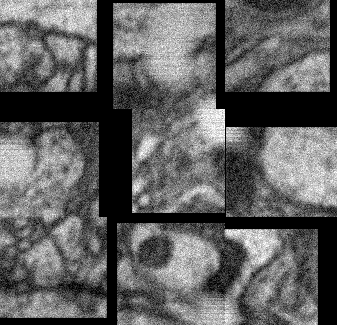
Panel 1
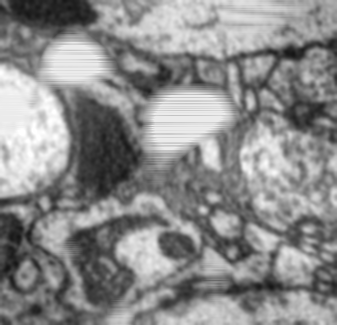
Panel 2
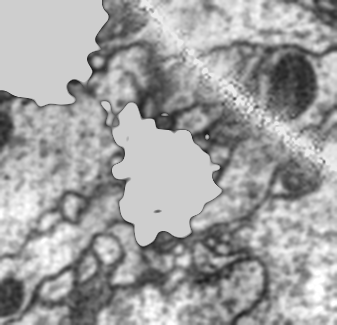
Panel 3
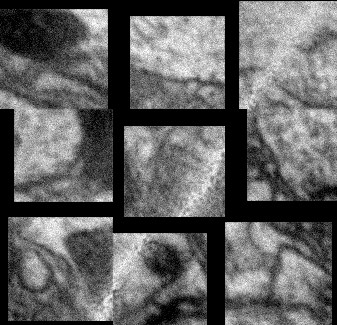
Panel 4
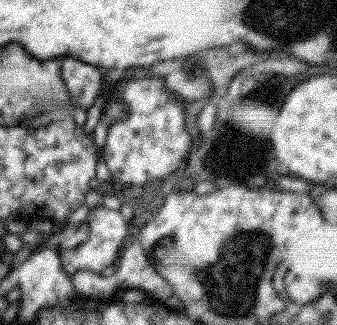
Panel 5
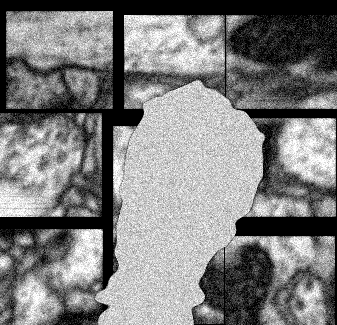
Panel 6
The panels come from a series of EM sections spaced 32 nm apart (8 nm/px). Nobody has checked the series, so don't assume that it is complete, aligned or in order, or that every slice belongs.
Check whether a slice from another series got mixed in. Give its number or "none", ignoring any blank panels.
3

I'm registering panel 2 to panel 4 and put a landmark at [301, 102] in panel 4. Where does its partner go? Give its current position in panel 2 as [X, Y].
[289, 107]

